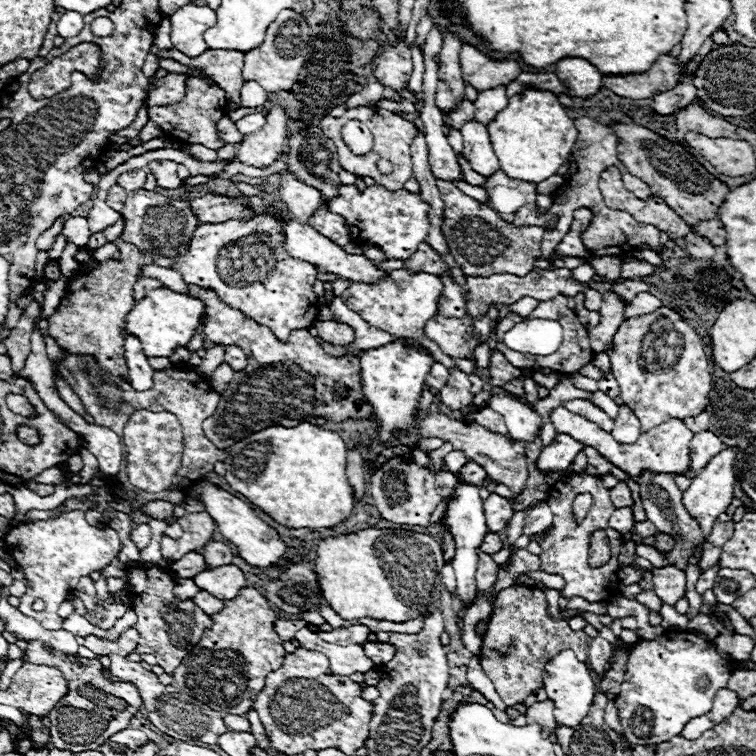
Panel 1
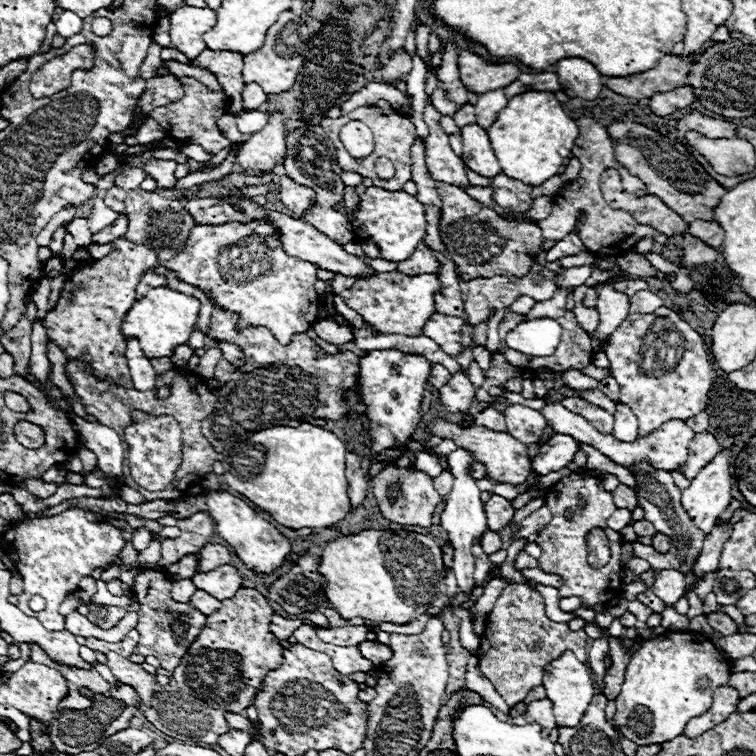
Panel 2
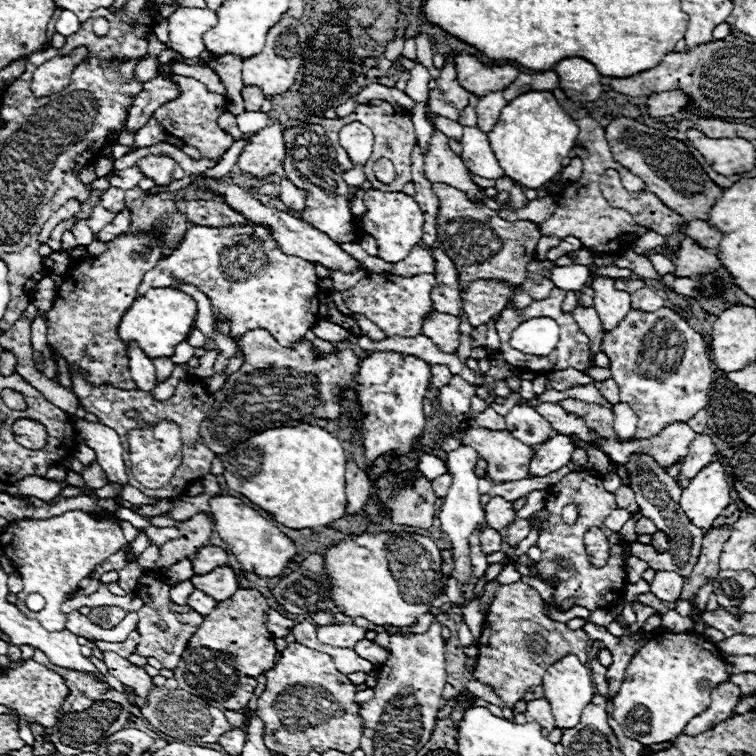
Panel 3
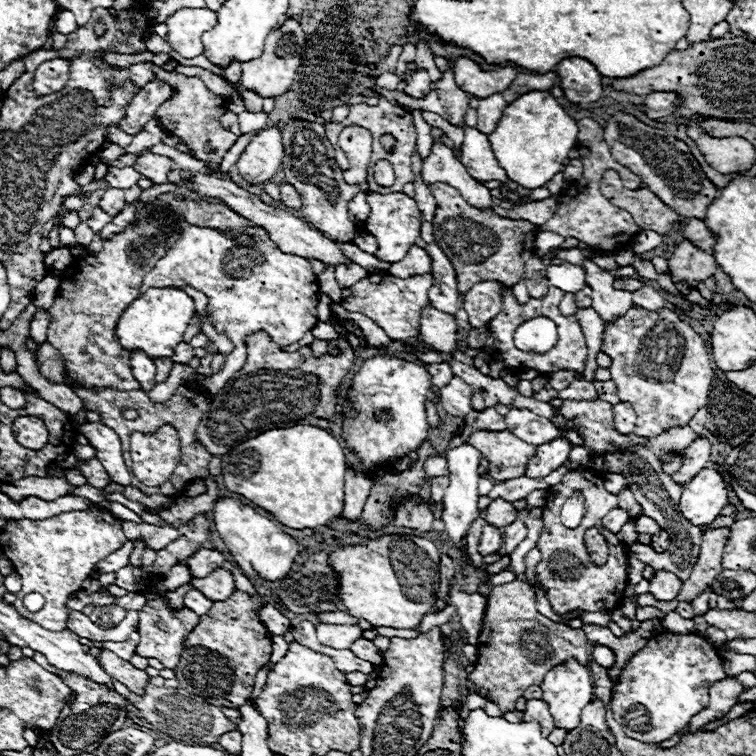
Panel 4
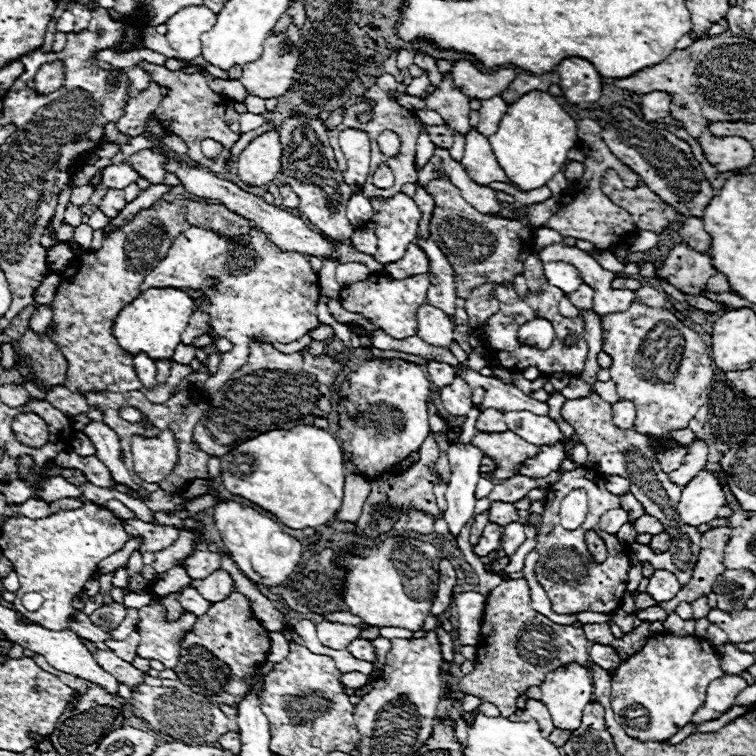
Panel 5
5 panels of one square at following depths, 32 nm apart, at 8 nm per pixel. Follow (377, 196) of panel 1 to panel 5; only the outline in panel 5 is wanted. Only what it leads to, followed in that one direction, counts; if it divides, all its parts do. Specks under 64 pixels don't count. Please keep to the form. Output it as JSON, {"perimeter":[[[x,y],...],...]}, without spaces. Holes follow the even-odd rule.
{"perimeter":[[[396,194],[390,200],[372,200],[376,214],[372,216],[372,226],[378,236],[378,247],[373,257],[388,264],[404,256],[410,242],[418,236],[420,210],[416,202],[406,194]]]}

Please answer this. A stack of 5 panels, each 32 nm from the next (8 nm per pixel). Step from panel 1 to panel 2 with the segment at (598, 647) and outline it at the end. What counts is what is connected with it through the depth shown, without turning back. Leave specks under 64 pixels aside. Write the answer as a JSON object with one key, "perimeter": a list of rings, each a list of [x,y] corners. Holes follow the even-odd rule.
{"perimeter":[[[592,640],[590,648],[588,648],[588,666],[590,666],[594,680],[596,680],[596,686],[602,694],[604,694],[604,674],[606,674],[606,666],[602,662],[604,654],[608,654],[606,642],[604,640]]]}

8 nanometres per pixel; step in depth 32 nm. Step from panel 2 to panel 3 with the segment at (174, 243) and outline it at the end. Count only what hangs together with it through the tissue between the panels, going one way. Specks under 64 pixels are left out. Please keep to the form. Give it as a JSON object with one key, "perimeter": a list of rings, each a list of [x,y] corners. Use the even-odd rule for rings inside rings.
{"perimeter":[[[138,186],[126,190],[126,206],[132,210],[130,232],[154,226],[160,230],[160,234],[164,234],[164,256],[178,246],[190,226],[186,214],[180,212],[174,202],[160,200],[158,196],[148,198]]]}

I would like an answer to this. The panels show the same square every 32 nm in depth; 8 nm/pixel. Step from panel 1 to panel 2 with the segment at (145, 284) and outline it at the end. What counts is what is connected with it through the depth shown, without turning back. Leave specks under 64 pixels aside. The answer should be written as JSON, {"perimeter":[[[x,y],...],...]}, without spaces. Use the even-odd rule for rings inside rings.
{"perimeter":[[[148,272],[148,274],[142,276],[140,286],[136,286],[136,298],[142,298],[142,296],[146,294],[146,290],[165,286],[167,286],[167,282],[164,276],[158,276],[158,274],[154,274],[154,272]]]}

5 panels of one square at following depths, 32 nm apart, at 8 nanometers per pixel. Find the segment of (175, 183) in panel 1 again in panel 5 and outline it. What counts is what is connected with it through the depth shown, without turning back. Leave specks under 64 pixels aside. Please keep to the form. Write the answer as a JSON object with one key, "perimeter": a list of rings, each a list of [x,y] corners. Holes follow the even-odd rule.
{"perimeter":[[[140,150],[128,158],[128,164],[140,174],[140,178],[148,180],[150,184],[160,184],[164,180],[164,158],[154,154],[152,150]]]}

